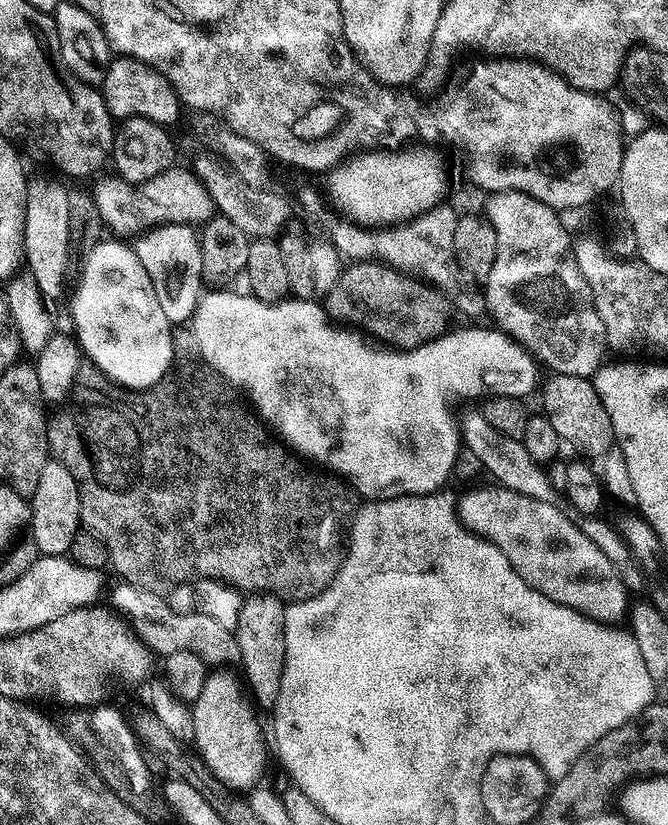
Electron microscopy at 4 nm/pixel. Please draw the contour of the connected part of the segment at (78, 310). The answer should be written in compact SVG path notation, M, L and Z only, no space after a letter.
M104 238L100 243L94 246L92 252L87 253L84 264L84 273L80 276L80 285L76 288L76 293L72 296L72 324L76 327L74 331L75 339L78 341L80 351L85 357L88 356L96 363L97 368L105 372L107 379L111 383L120 385L121 388L130 388L139 390L154 386L154 382L158 382L158 378L162 378L168 372L169 366L172 365L174 359L174 324L166 318L165 311L162 310L161 303L158 302L158 296L155 293L154 285L150 280L150 276L146 274L146 266L142 266L142 262L138 262L138 254L135 247L126 245L116 238Z

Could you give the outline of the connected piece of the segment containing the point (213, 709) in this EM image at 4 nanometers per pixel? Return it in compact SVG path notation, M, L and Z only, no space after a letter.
M209 671L202 686L202 694L198 694L198 698L191 701L194 748L204 759L205 766L214 774L216 781L225 789L251 790L261 783L260 775L264 772L264 759L268 752L264 749L264 732L248 706L249 697L241 681L237 677L236 681L228 672L231 671Z

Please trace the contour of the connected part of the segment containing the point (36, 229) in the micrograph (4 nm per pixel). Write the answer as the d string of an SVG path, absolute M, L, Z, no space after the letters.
M40 176L29 179L27 186L26 218L24 219L24 252L25 263L34 278L45 301L53 302L64 292L64 275L68 272L68 256L71 257L71 244L69 243L69 215L67 203L69 202L69 189L63 187L58 181Z

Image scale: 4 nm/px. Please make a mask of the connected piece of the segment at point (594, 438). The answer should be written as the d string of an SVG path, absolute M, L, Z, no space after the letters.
M552 374L547 377L549 380L542 384L542 392L544 388L544 408L542 414L550 422L550 426L554 426L554 430L558 430L561 441L565 445L568 444L572 448L577 448L581 452L581 457L590 458L588 456L607 457L608 451L614 446L616 435L614 434L614 426L610 426L610 414L606 414L606 406L602 406L602 398L598 398L598 390L593 386L591 379L586 376L561 376Z

